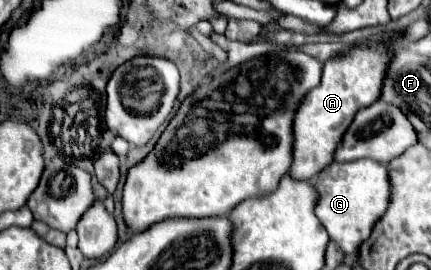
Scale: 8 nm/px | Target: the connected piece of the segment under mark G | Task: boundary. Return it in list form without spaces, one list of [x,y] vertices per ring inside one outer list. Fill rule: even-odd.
[[[358,159],[352,163],[330,163],[312,183],[318,191],[316,201],[316,217],[324,225],[330,235],[330,241],[338,243],[345,253],[358,250],[360,243],[368,239],[374,223],[384,215],[390,197],[390,183],[386,175],[386,167],[372,159]]]

